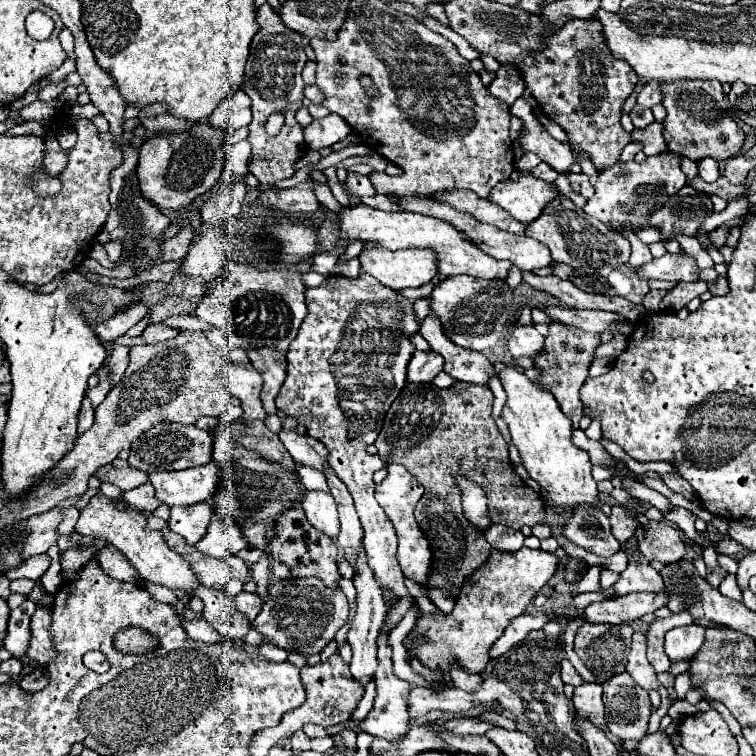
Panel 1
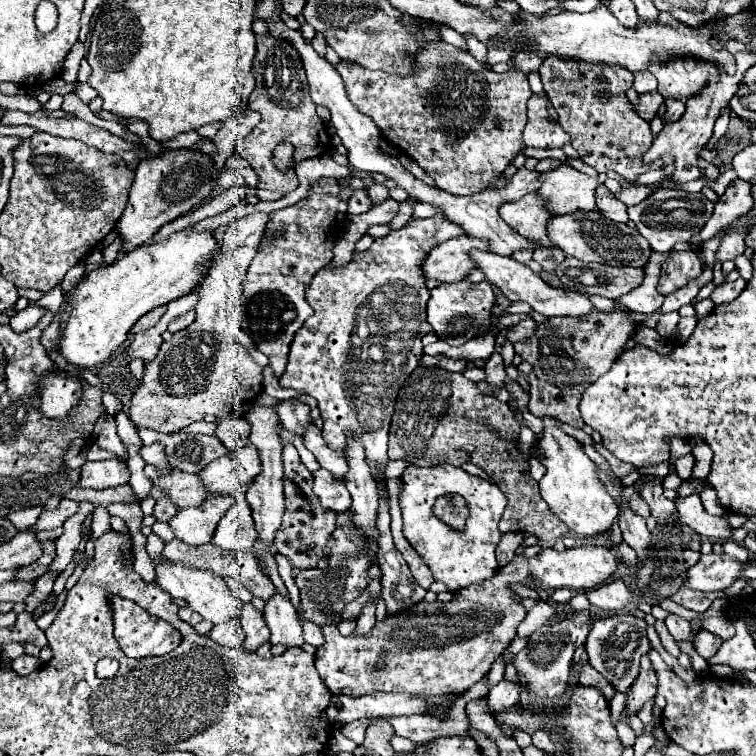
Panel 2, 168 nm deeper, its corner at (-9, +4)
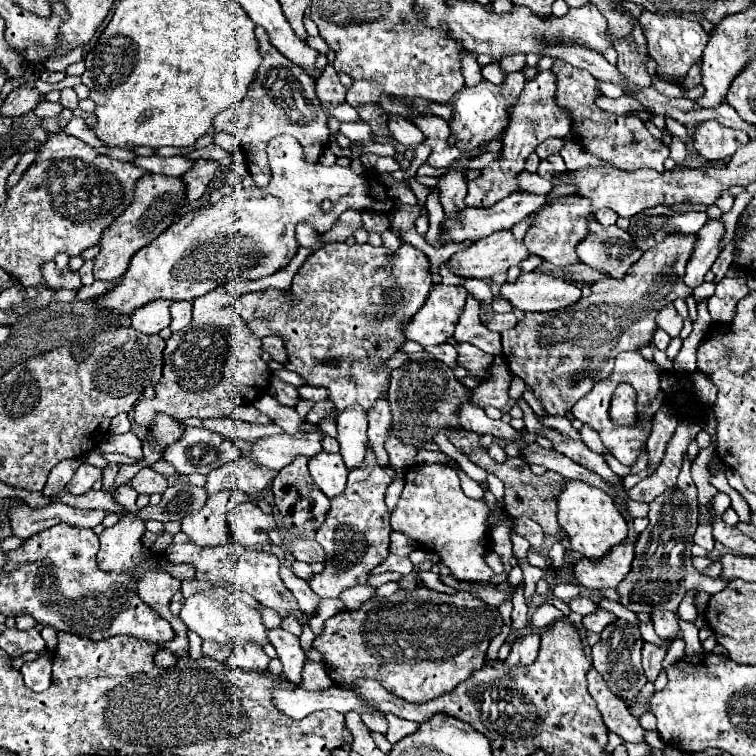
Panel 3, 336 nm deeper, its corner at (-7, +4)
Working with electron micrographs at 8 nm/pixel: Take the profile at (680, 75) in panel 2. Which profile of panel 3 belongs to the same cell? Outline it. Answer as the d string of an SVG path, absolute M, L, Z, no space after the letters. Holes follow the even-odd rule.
M642 10L638 22L648 40L648 54L656 62L656 74L660 80L680 82L686 78L688 70L694 64L700 64L704 44L708 44L708 34L704 32L704 28L698 22L678 16L660 16L660 14L652 14L648 10Z

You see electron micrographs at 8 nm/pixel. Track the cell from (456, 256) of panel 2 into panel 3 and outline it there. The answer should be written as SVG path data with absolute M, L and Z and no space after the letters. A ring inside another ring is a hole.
M500 230L500 232L496 232L488 238L482 238L482 240L474 242L466 250L456 252L446 264L448 264L450 272L458 278L482 278L482 280L486 280L486 278L490 278L498 272L506 272L514 264L520 264L526 256L528 256L526 246L522 242L516 242L510 230Z

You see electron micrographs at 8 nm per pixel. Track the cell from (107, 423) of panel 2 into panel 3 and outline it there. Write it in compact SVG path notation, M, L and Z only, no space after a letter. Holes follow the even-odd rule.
M130 482L118 486L118 488L112 492L112 498L114 498L122 508L126 508L126 510L132 510L132 512L138 510L138 506L136 506L138 494L130 488Z

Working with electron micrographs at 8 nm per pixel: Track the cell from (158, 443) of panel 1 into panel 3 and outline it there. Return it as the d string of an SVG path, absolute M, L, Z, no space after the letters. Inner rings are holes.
M186 428L184 436L164 450L164 460L180 474L208 474L232 460L240 458L234 442L220 438L206 428Z

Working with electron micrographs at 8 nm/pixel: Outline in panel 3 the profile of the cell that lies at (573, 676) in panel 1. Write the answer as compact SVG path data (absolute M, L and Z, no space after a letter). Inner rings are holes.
M592 668L588 674L588 692L596 700L596 706L604 718L604 724L608 730L616 732L624 742L644 742L644 732L638 720L628 712L624 700L614 696L604 680L600 680L600 674Z

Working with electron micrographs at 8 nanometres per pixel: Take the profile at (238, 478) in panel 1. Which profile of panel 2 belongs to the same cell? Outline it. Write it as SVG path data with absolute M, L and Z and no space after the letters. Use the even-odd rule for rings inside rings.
M230 416L226 420L218 420L216 438L220 438L228 450L246 446L250 442L248 436L250 436L250 424L244 416Z

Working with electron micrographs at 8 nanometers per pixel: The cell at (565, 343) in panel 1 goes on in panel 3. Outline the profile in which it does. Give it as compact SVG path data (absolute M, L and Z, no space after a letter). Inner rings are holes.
M668 234L656 248L646 250L642 258L630 266L622 280L598 280L592 286L592 294L588 298L580 298L572 308L556 312L526 312L522 322L518 322L512 330L502 332L502 348L510 372L528 384L548 416L566 416L598 380L610 376L616 354L622 350L638 350L650 342L654 332L626 332L626 322L646 324L644 318L648 312L654 316L664 304L670 304L680 296L690 296L690 288L684 284L684 266L692 254L694 242L694 234ZM626 308L634 310L632 316L628 316L632 320L626 320Z

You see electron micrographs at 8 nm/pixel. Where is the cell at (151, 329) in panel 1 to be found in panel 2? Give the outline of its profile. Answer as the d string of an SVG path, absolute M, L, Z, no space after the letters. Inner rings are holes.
M190 310L190 312L186 312L184 316L178 316L178 318L174 318L174 320L168 324L168 330L170 330L170 332L184 330L186 326L190 326L190 324L194 322L194 318L196 318L196 314L194 314L194 310Z

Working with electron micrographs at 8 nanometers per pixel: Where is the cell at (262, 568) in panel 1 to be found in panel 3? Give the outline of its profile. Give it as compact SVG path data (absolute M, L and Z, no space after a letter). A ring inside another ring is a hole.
M276 628L276 630L268 630L268 640L276 648L278 658L282 660L286 678L290 682L298 684L300 682L300 668L302 668L304 658L306 658L298 636L294 636L282 628Z

